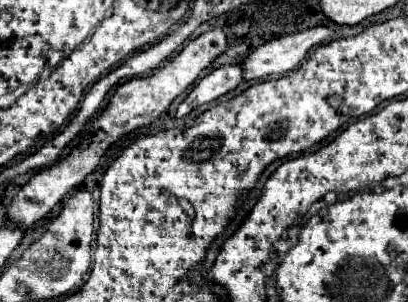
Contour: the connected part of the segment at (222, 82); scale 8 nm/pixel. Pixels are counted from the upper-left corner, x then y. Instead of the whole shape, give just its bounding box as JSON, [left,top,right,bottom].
[177,65,243,117]

